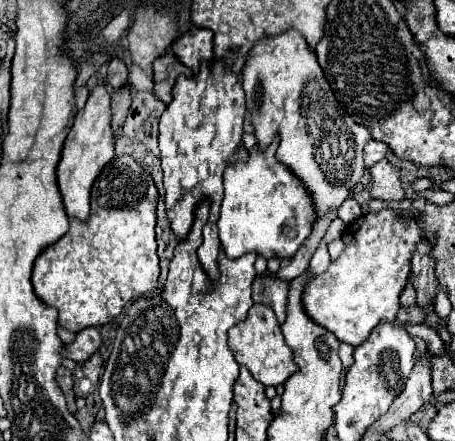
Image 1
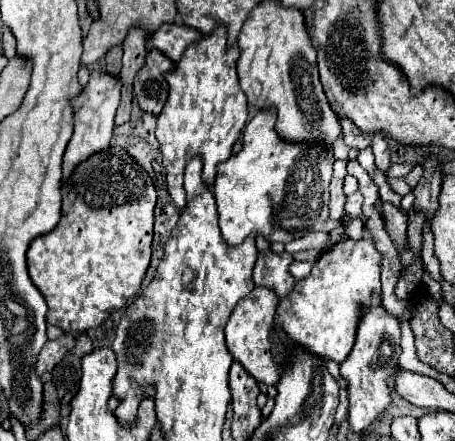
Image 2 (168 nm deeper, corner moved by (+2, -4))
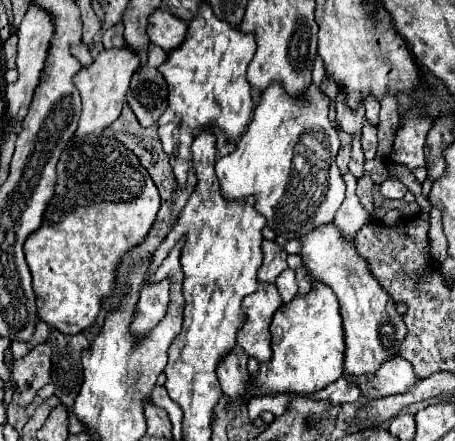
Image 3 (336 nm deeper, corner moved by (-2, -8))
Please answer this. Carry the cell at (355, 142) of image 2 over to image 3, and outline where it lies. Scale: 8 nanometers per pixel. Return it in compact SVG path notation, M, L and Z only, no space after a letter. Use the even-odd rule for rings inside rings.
M338 92L336 94L336 100L334 100L334 106L336 106L336 120L340 124L340 128L348 134L354 134L356 130L362 130L364 126L364 104L360 102L358 108L350 108L346 104L346 92Z

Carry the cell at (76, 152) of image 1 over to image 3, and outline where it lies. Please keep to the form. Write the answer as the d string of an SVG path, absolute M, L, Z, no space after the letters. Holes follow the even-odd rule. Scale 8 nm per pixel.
M124 46L124 48L102 50L90 66L84 66L76 74L76 88L80 90L82 96L82 116L80 116L80 126L76 130L76 136L86 136L86 134L98 136L106 126L110 126L120 116L126 98L126 88L130 84L132 74L138 70L138 66L140 66L138 54L134 54L128 46Z

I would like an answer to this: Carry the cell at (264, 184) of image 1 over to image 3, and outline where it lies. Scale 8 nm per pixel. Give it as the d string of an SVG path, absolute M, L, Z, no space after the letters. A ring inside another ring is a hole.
M270 82L236 150L216 162L216 176L224 196L228 200L254 196L268 226L286 240L332 222L344 200L344 180L336 166L340 140L328 118L328 106L330 98L314 82L302 96L292 96L280 82ZM304 160L306 174L300 174Z

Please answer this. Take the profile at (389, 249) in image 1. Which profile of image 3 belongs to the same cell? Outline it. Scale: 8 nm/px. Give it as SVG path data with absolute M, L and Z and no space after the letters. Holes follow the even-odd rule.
M316 284L310 294L296 296L290 304L278 308L272 320L272 358L270 362L260 362L258 376L250 376L246 382L244 400L254 396L274 396L274 394L310 394L326 388L344 374L344 336L342 318L334 292L330 288Z

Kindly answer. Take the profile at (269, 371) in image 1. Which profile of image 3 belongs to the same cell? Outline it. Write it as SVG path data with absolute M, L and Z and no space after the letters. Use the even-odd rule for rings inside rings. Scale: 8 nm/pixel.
M258 284L258 290L244 298L246 322L238 330L236 342L260 362L270 360L270 322L274 312L282 306L276 284Z

